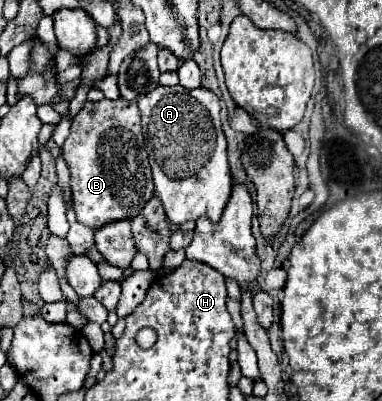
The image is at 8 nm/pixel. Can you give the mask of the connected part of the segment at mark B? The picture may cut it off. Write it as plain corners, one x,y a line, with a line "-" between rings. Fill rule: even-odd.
87,100
73,116
71,134
63,144
63,158
71,172
73,210
81,224
99,228
107,222
133,218
153,194
149,156
141,136
139,108
135,102

